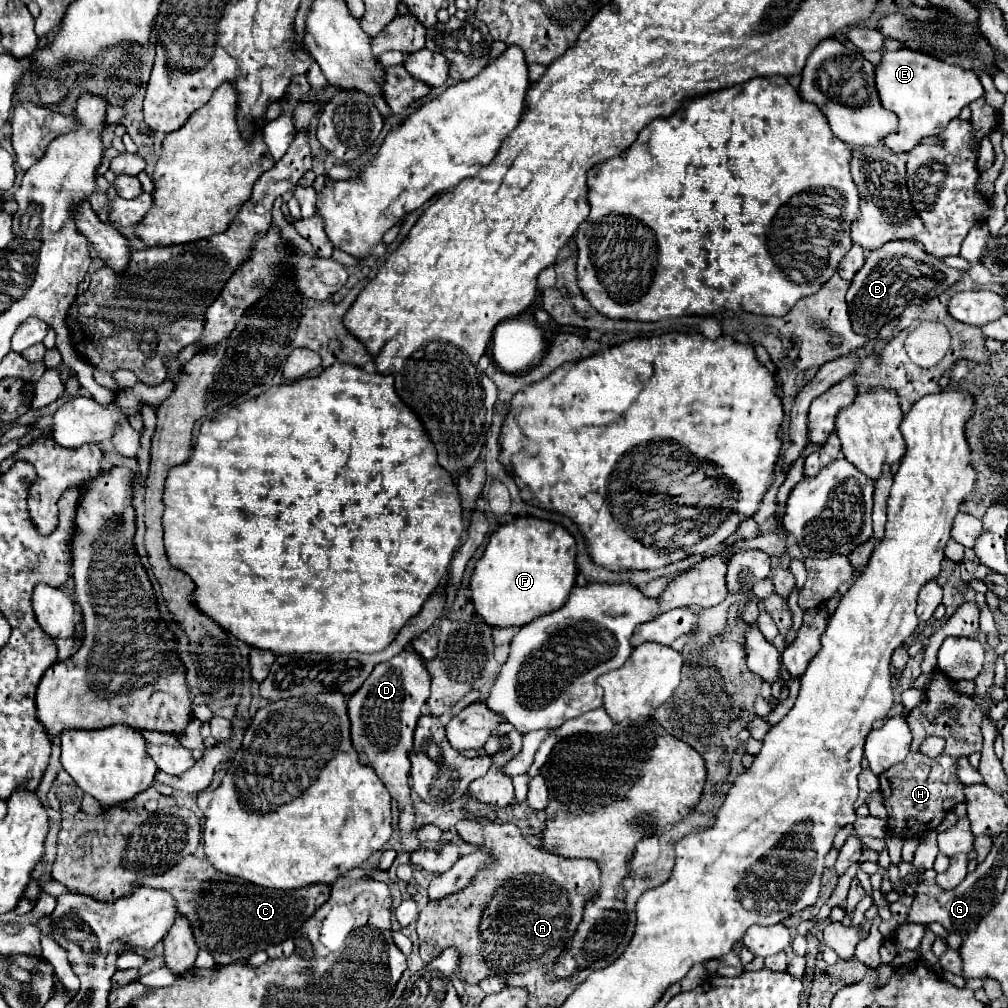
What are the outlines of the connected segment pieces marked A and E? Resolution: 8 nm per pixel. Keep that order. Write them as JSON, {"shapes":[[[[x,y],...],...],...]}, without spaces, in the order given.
{"shapes":[[[[460,819],[456,827],[464,841],[480,847],[490,847],[498,861],[490,869],[480,871],[468,887],[444,897],[442,901],[430,901],[420,911],[416,921],[420,937],[420,957],[426,963],[438,957],[446,947],[456,947],[460,951],[460,973],[466,983],[478,985],[486,975],[502,975],[510,983],[514,979],[516,985],[530,991],[528,971],[546,971],[546,967],[556,963],[564,953],[568,941],[582,921],[584,905],[594,897],[594,891],[600,889],[600,869],[592,859],[568,859],[550,853],[548,849],[532,847],[514,823],[484,825],[476,819]]],[[[898,49],[882,55],[882,63],[876,67],[876,89],[886,109],[894,111],[900,119],[898,129],[884,139],[892,151],[910,151],[922,137],[938,135],[960,109],[984,95],[984,87],[974,71],[964,71],[958,65],[948,65],[934,55],[914,49]]]]}

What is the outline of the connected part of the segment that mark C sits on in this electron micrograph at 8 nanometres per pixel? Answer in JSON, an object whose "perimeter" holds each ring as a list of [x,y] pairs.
{"perimeter":[[[194,855],[184,857],[164,875],[146,877],[140,885],[166,889],[178,901],[178,913],[186,915],[192,923],[194,937],[200,949],[206,949],[218,965],[232,963],[236,959],[248,959],[262,945],[274,945],[292,937],[300,925],[330,897],[328,883],[308,885],[308,889],[264,889],[260,885],[242,881],[214,869],[206,859]]]}

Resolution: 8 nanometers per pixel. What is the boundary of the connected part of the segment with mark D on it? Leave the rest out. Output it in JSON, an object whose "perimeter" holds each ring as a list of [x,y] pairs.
{"perimeter":[[[404,651],[386,663],[376,665],[364,685],[348,699],[348,715],[352,721],[352,743],[360,755],[360,763],[374,767],[384,781],[390,795],[398,801],[398,829],[402,837],[414,835],[416,811],[410,799],[408,753],[412,751],[412,737],[422,715],[422,705],[430,697],[430,677],[420,653]]]}

